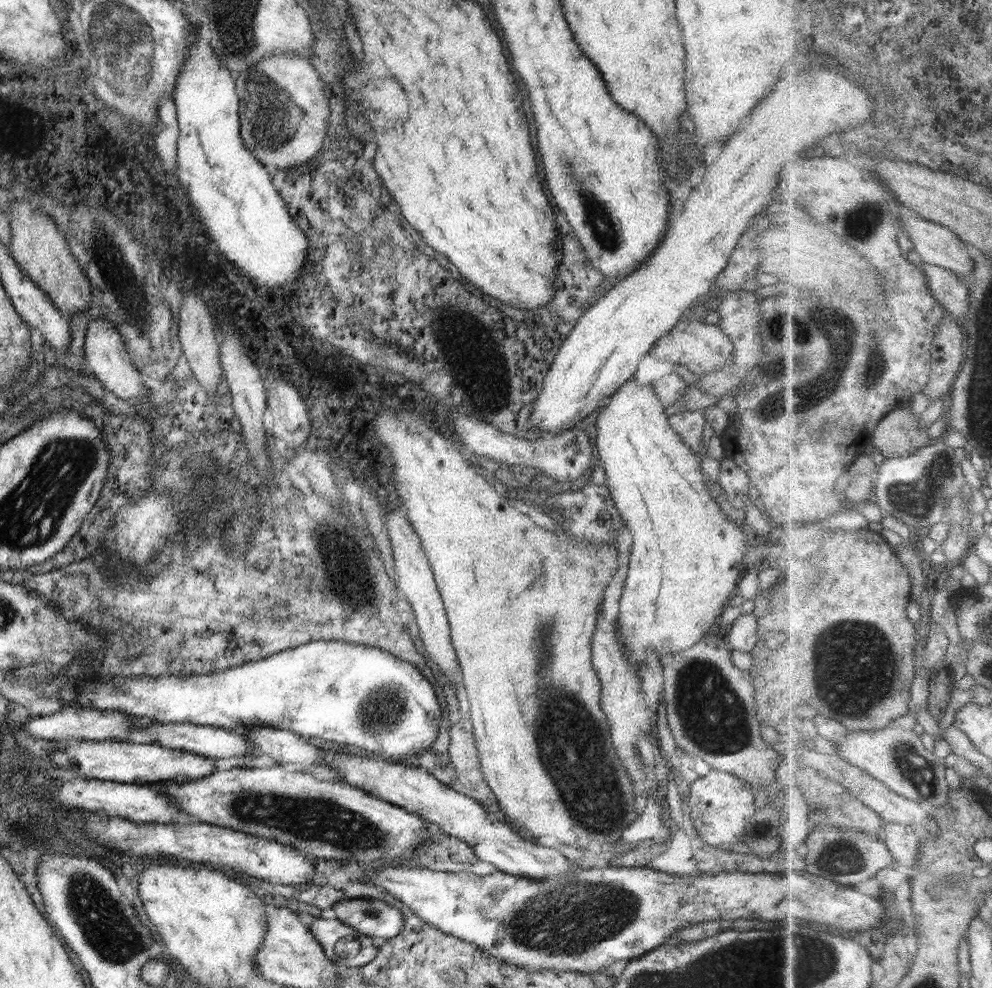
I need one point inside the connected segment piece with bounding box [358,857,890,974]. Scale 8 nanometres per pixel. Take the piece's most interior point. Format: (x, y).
(584, 922)

